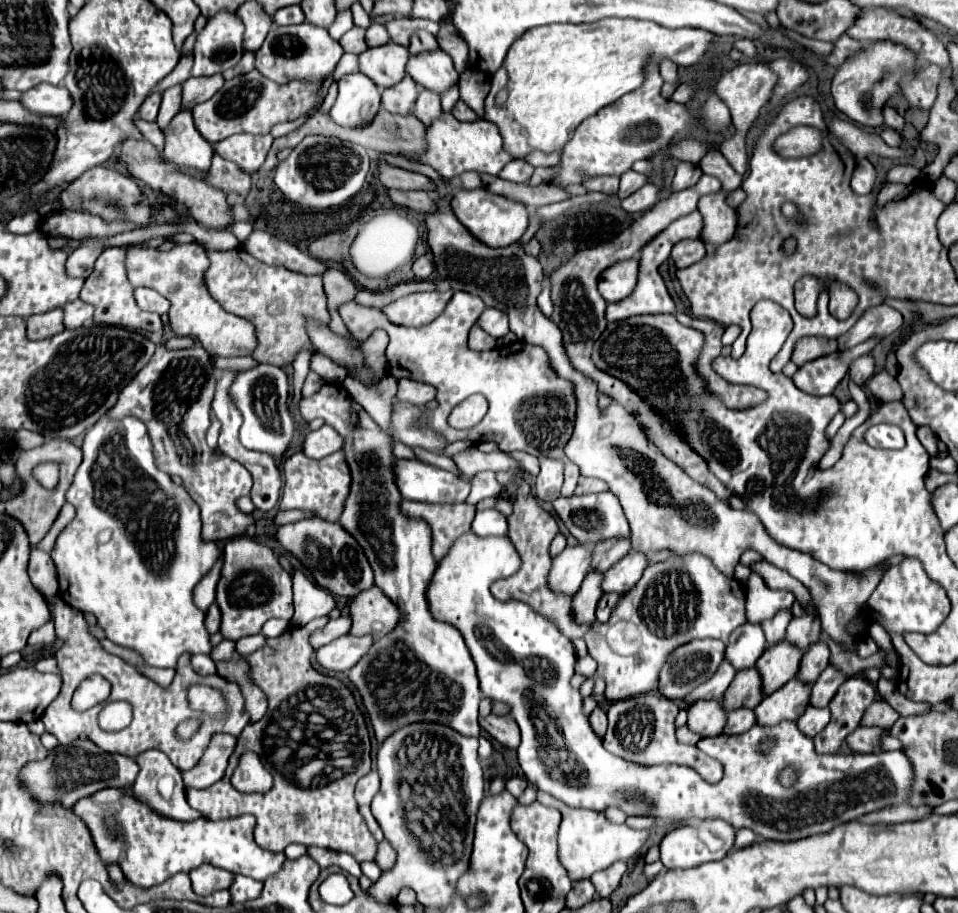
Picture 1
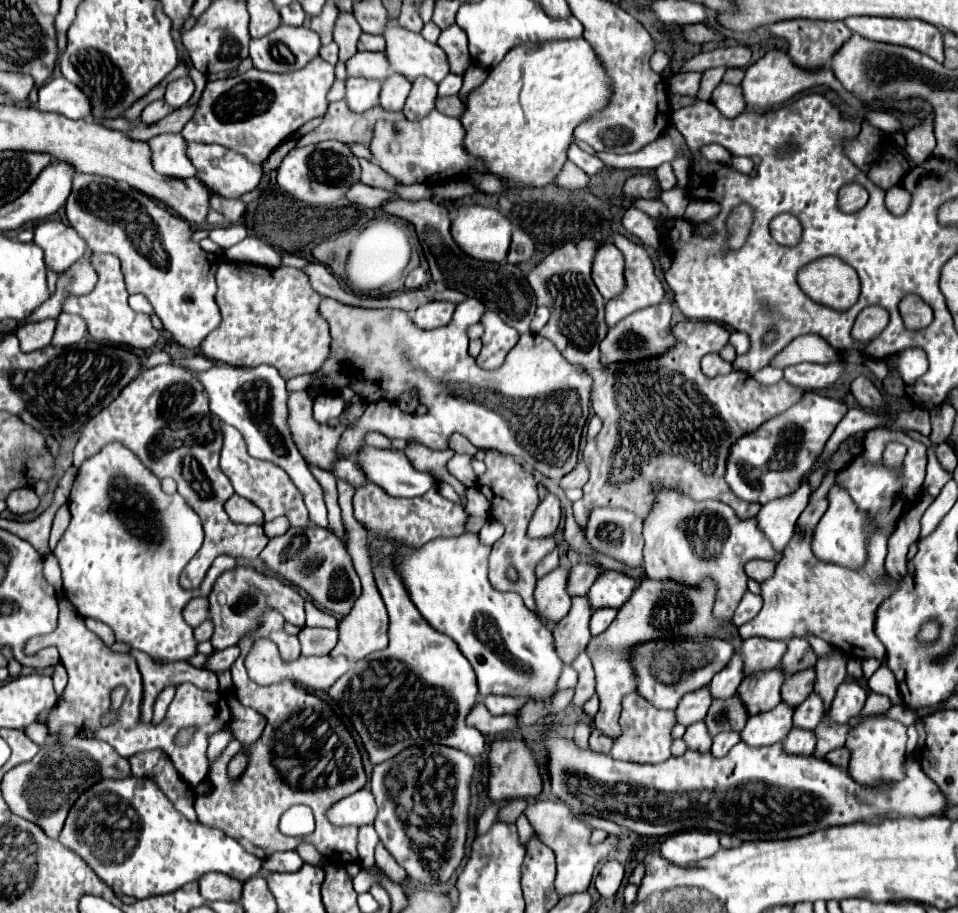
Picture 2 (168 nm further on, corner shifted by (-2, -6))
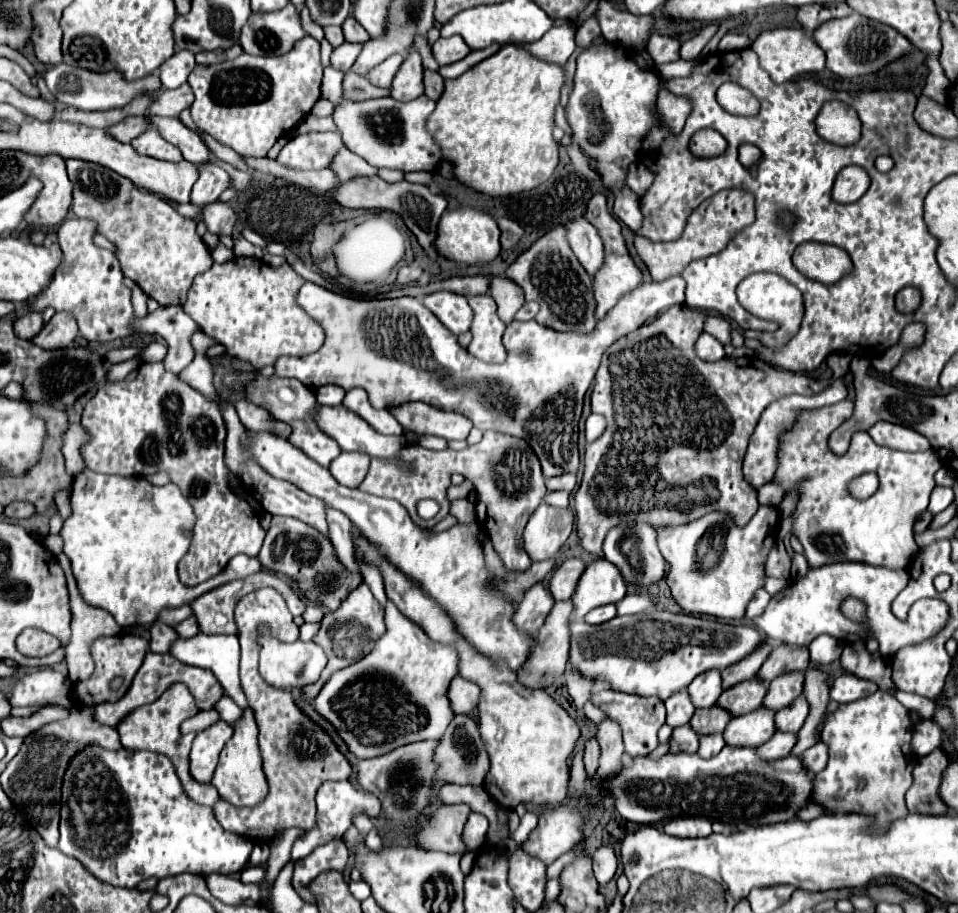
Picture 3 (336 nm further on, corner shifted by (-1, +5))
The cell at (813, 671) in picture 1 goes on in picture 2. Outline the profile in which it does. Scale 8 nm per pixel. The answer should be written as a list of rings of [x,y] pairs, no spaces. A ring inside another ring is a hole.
[[[815,668],[801,670],[787,678],[787,684],[783,684],[783,700],[787,700],[791,706],[799,706],[815,686]]]

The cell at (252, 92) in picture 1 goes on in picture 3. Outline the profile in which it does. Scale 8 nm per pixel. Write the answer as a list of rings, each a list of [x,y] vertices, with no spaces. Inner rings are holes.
[[[306,35],[296,45],[280,57],[254,57],[242,53],[236,59],[222,61],[218,65],[196,65],[188,77],[188,83],[196,95],[194,105],[190,107],[190,115],[194,123],[210,133],[220,143],[232,147],[240,155],[266,157],[272,145],[288,131],[292,131],[312,109],[312,105],[320,99],[320,81],[322,81],[322,65],[320,65],[320,43]]]

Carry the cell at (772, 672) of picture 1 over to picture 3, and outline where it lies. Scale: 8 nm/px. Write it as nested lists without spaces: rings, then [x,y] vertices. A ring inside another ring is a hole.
[[[750,679],[734,685],[718,697],[718,707],[730,711],[732,715],[746,715],[754,709],[762,707],[762,699],[766,695],[766,687],[760,679]]]

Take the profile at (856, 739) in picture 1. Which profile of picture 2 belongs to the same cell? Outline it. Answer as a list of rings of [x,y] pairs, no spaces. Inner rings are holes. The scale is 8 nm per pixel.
[[[843,746],[843,748],[831,750],[825,758],[827,758],[827,760],[831,760],[831,764],[839,764],[841,768],[847,768],[847,766],[849,766],[849,758],[851,758],[851,750]]]

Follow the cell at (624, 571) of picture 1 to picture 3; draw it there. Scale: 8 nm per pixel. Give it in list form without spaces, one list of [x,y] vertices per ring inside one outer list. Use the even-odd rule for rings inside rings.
[[[594,559],[586,565],[582,577],[578,579],[576,591],[572,595],[574,611],[570,615],[570,621],[582,619],[588,611],[600,605],[618,603],[624,595],[626,581],[622,581],[618,567],[606,559]]]

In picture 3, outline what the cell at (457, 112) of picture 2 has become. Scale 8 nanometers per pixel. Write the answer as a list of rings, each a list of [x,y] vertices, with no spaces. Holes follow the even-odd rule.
[[[424,69],[424,93],[426,93],[426,97],[430,97],[432,101],[438,101],[442,91],[444,91],[442,75],[438,71]]]

